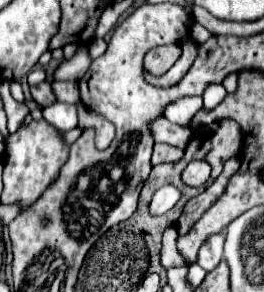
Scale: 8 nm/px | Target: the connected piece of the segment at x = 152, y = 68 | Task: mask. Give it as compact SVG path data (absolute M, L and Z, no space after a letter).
M165 45L165 47L151 49L145 55L145 69L151 75L165 75L169 71L169 67L179 59L179 55L181 55L179 45Z

